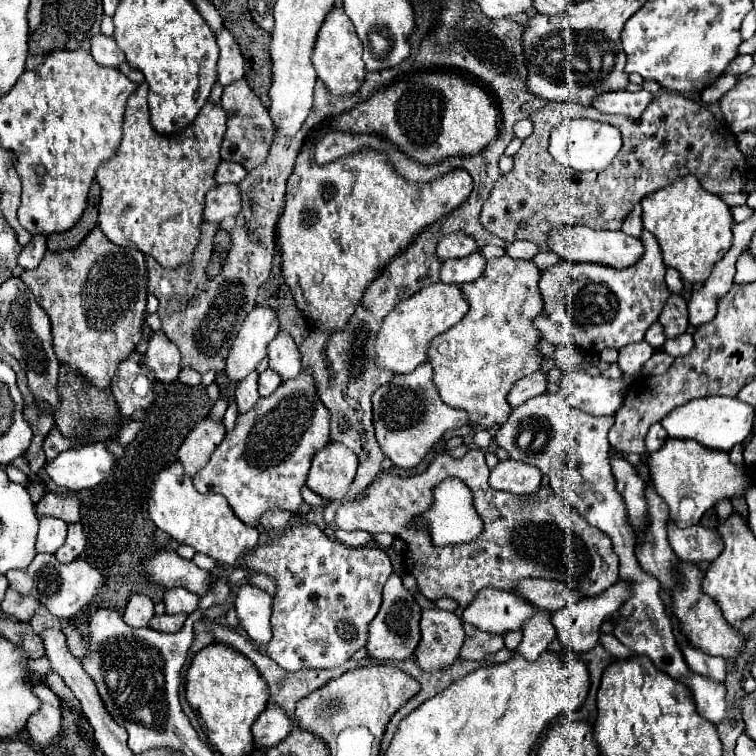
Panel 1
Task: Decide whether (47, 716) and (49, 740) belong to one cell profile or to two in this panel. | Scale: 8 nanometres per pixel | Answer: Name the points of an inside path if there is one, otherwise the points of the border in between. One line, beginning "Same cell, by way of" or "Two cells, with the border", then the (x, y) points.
Same cell, by way of (50, 727)

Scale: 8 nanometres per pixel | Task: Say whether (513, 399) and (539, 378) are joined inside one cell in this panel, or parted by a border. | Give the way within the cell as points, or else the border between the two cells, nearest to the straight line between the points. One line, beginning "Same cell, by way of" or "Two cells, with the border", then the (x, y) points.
Same cell, by way of (527, 392)

